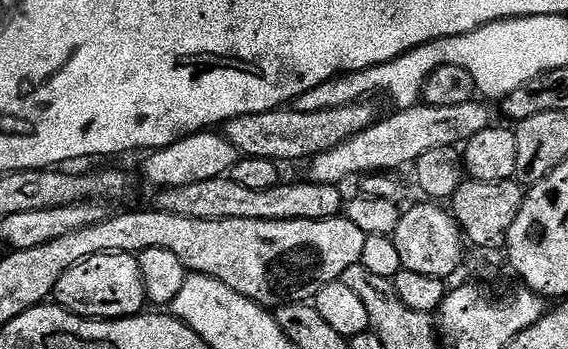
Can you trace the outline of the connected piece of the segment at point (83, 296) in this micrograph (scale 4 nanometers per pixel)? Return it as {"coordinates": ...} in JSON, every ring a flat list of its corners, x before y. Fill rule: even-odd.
{"coordinates":[[109,251,107,255,93,255,68,269,60,277,56,285,53,298,57,306,65,311,71,311,73,315,81,315,83,319,129,319,130,316,139,314,142,306,147,306,146,290,144,289,144,277,140,277,140,265,138,256,134,253]]}

